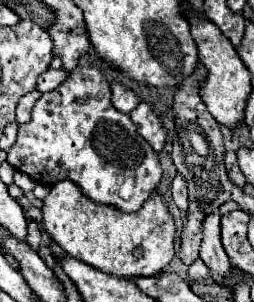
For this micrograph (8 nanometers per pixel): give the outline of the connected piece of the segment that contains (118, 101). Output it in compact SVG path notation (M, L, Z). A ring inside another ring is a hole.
M112 82L112 104L116 110L130 114L140 104L140 98L120 82Z

